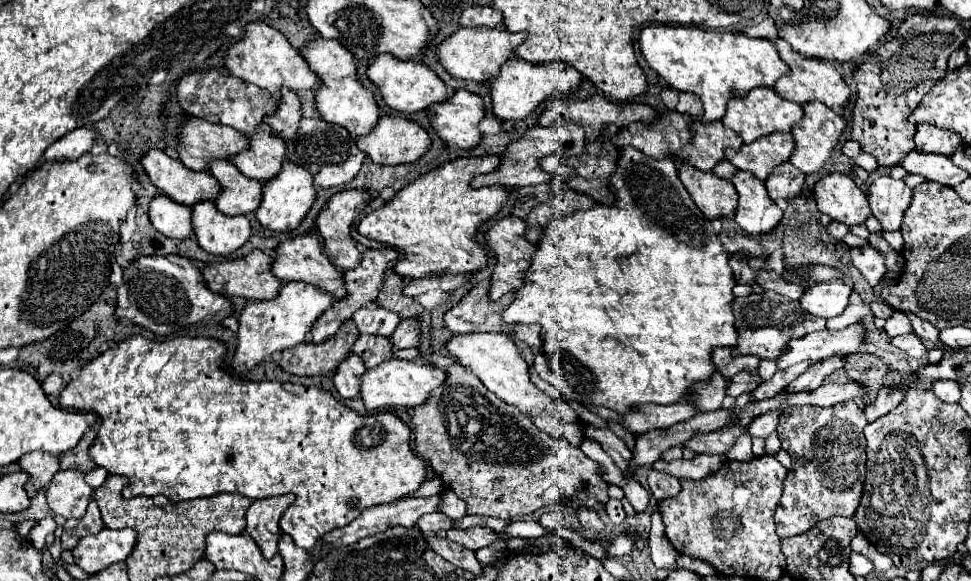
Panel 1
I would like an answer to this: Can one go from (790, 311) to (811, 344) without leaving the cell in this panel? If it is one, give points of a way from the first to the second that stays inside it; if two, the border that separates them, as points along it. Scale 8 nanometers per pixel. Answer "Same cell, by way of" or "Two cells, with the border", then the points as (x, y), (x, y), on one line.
Two cells, with the border (775, 360), (781, 355), (783, 350), (786, 350), (788, 343), (792, 339), (802, 338), (805, 337), (805, 334), (826, 329)

